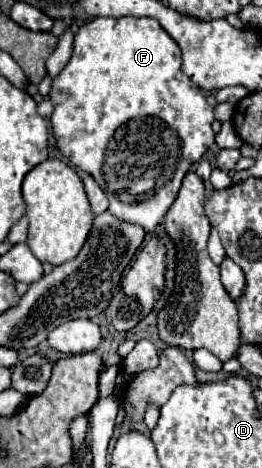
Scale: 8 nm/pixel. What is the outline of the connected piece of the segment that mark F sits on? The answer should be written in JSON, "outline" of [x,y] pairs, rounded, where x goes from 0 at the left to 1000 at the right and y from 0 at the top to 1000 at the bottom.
{"outline":[[[370,34],[340,47],[324,47],[302,60],[302,68],[286,73],[286,107],[279,107],[279,120],[271,120],[263,137],[233,150],[233,158],[218,167],[202,167],[202,188],[195,188],[187,205],[195,205],[195,218],[210,226],[210,235],[195,244],[195,269],[202,269],[202,291],[218,299],[218,316],[240,325],[248,338],[263,338],[263,346],[286,359],[309,359],[363,380],[363,389],[385,397],[385,406],[416,423],[416,432],[424,432],[416,453],[439,466],[462,466],[469,474],[492,474],[492,479],[523,479],[553,496],[584,496],[615,479],[630,453],[645,449],[645,440],[668,432],[668,423],[683,415],[698,376],[714,372],[729,350],[760,346],[775,338],[775,329],[790,325],[790,316],[821,303],[821,282],[805,274],[805,265],[821,256],[813,231],[790,222],[767,188],[744,184],[691,154],[691,107],[683,107],[676,90],[615,60],[615,51],[592,38],[515,38],[515,34],[408,38],[408,34]]]}

